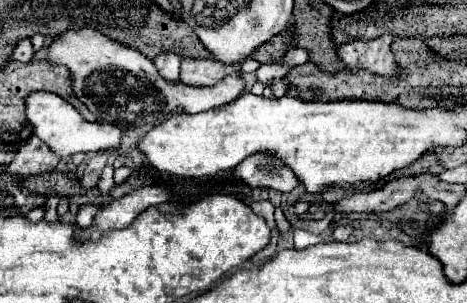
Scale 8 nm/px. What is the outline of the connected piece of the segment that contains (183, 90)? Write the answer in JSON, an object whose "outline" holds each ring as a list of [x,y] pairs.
{"outline":[[[93,28],[85,30],[67,30],[55,42],[49,46],[49,62],[53,64],[65,64],[68,68],[72,82],[71,88],[75,90],[75,96],[83,102],[99,122],[113,124],[119,128],[139,128],[145,124],[157,124],[157,116],[171,116],[171,112],[187,112],[187,114],[199,114],[209,108],[217,108],[223,104],[233,102],[239,98],[245,90],[245,82],[241,74],[229,74],[215,86],[187,86],[183,82],[167,82],[165,78],[159,78],[159,72],[155,70],[155,64],[149,58],[143,58],[137,50],[131,50],[119,42],[113,42],[111,38],[99,34]]]}

